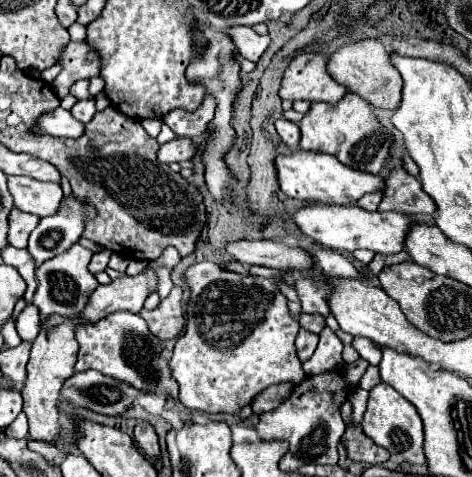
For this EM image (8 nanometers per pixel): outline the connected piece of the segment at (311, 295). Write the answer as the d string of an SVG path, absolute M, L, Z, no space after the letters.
M299 280L295 290L301 298L303 312L321 314L323 318L329 316L329 308L327 308L327 300L325 300L325 288L313 284L311 280Z

